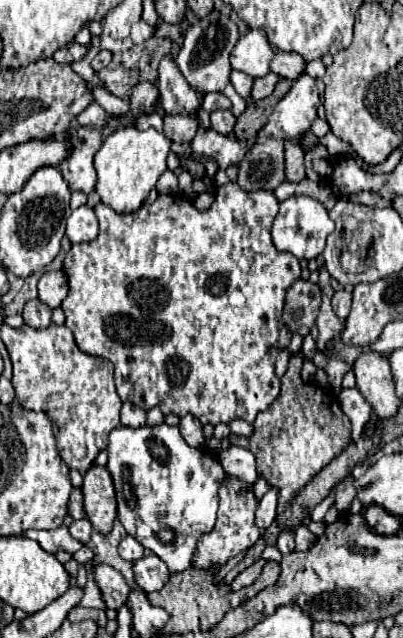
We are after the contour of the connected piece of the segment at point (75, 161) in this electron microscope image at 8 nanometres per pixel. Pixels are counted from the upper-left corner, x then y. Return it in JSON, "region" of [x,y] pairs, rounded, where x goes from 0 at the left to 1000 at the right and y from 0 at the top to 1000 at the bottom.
{"region":[[[184,197],[174,204],[174,226],[179,238],[154,257],[144,260],[159,282],[174,288],[174,298],[199,298],[223,304],[238,288],[238,266],[233,266],[233,241],[253,229],[253,210],[223,197]]]}

